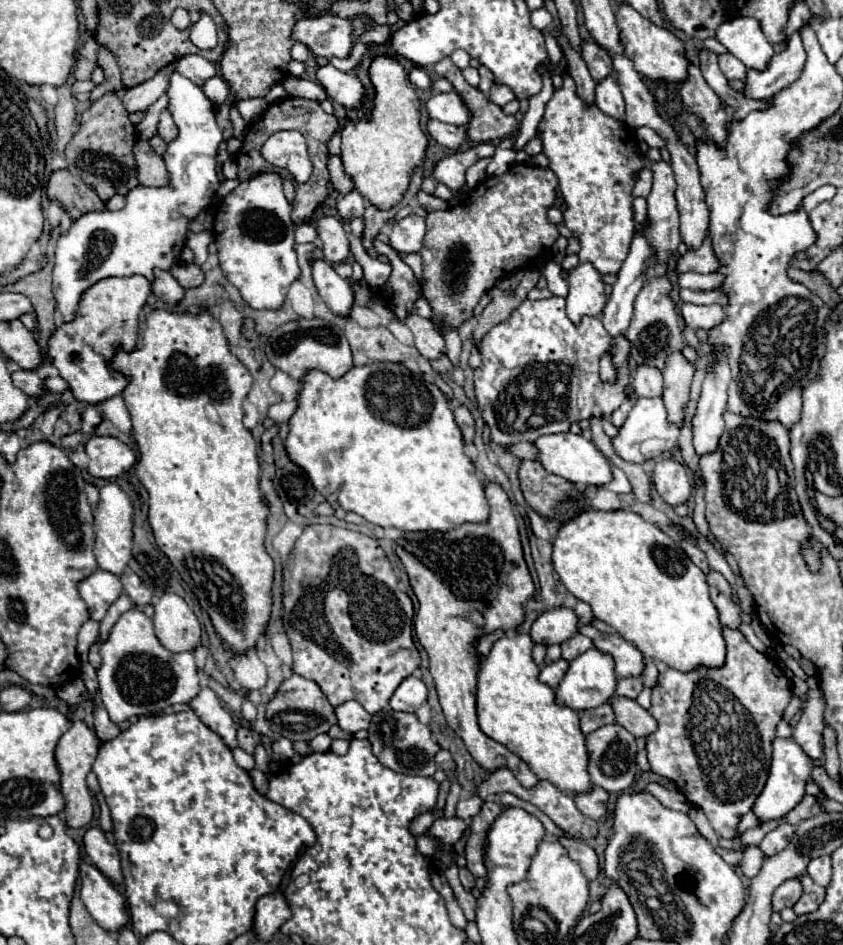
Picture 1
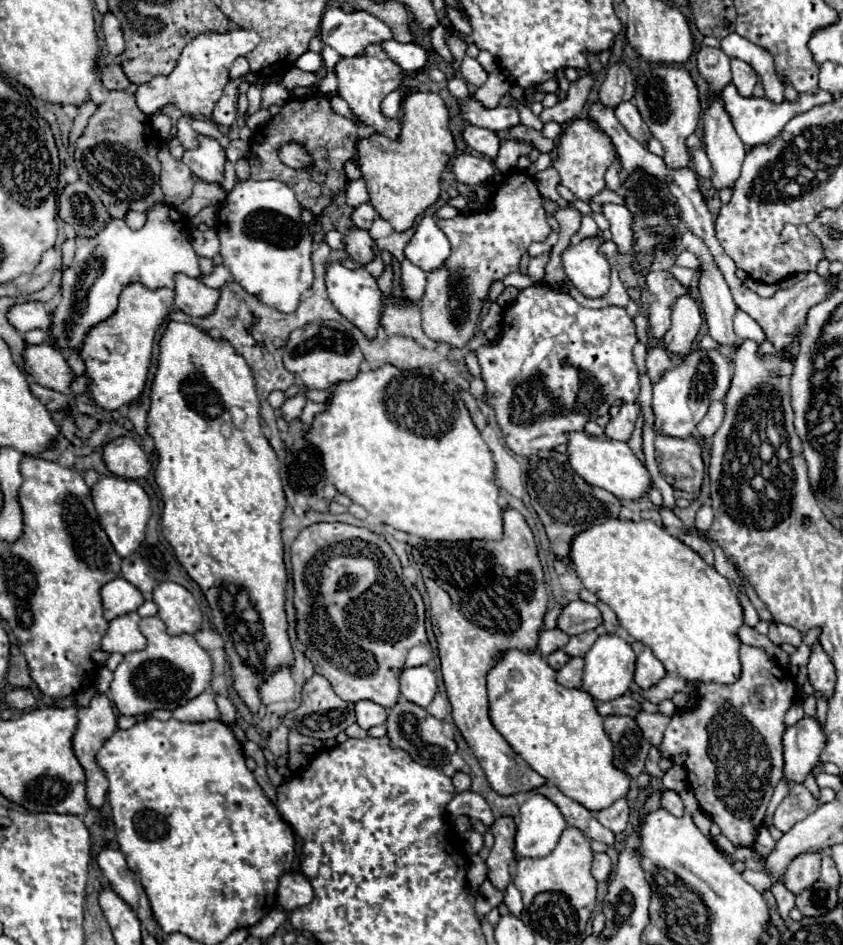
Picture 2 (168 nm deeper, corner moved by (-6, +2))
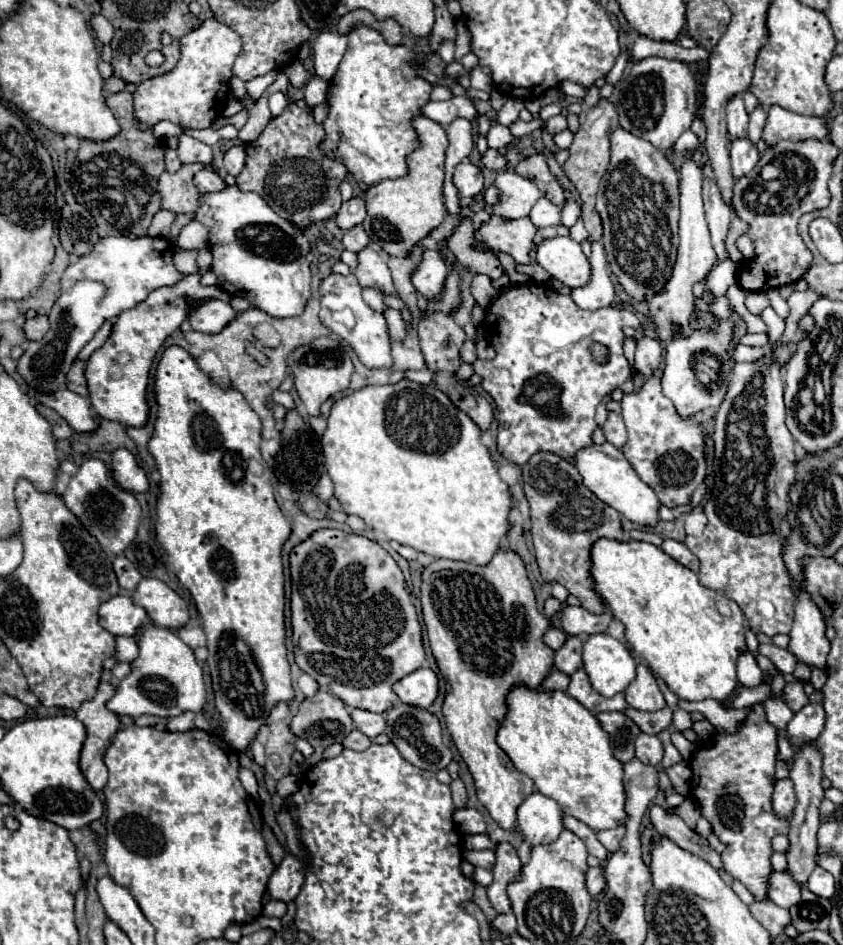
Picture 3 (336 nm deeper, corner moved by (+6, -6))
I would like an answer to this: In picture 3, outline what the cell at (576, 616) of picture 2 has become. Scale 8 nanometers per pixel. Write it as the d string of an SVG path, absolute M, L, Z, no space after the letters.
M566 607L562 611L562 629L568 635L596 635L604 633L612 617L608 613L592 615L582 607Z

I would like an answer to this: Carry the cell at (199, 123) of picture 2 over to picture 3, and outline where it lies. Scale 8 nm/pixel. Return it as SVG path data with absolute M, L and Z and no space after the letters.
M188 163L188 165L182 165L176 173L164 171L158 179L162 209L172 213L196 213L200 205L200 195L192 183L192 175L204 167L208 165Z

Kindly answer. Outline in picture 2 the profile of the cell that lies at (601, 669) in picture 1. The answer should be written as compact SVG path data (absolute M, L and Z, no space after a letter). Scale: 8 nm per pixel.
M614 633L600 635L592 645L592 649L588 651L588 655L584 657L584 661L586 665L584 665L584 677L582 677L582 691L590 693L594 699L612 701L630 689L634 669L636 669L636 653L632 651L626 639Z

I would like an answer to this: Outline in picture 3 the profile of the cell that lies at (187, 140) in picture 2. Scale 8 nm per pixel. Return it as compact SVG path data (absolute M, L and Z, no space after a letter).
M182 133L178 135L178 149L176 149L178 157L182 163L210 163L212 161L212 147L208 147L206 143Z

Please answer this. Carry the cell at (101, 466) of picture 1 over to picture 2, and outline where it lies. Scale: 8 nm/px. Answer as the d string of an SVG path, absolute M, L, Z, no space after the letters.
M118 437L104 447L104 461L110 473L126 479L142 479L152 463L132 437Z

